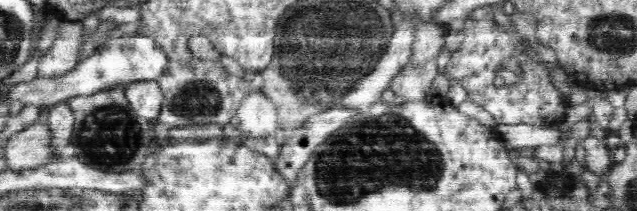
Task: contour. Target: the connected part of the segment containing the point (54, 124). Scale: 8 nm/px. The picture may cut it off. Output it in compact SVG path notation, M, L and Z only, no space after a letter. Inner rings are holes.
M67 102L57 103L48 109L47 126L51 131L50 144L54 145L52 150L59 154L62 146L71 143L75 118Z

